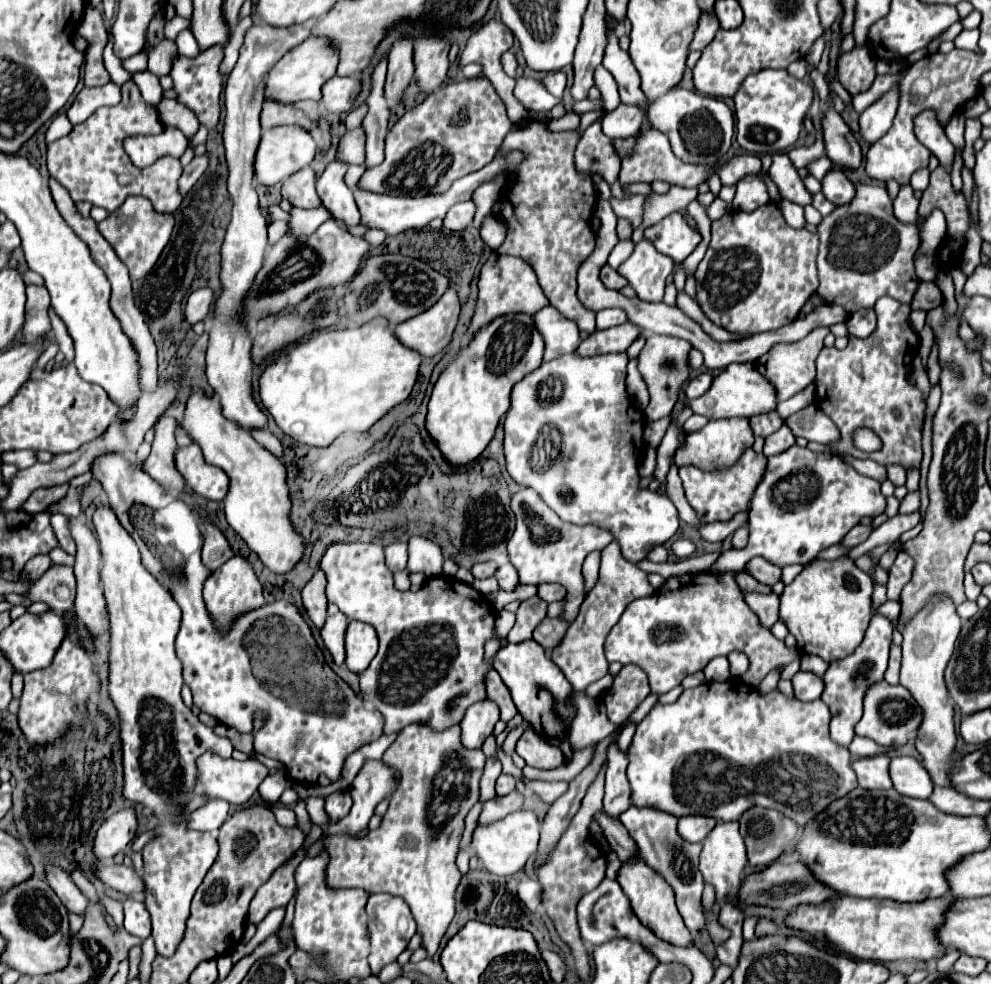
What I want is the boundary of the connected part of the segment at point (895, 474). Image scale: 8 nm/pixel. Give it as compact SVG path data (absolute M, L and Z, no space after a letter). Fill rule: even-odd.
M892 465L886 469L888 469L888 479L894 483L894 487L900 487L906 483L906 471L900 465Z

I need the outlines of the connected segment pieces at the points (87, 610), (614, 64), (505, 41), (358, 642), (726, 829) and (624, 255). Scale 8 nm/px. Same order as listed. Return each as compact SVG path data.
M70 519L70 531L72 537L78 545L76 553L76 565L74 565L74 575L76 575L76 601L74 601L74 611L82 625L90 631L94 639L102 639L104 643L110 637L110 627L108 627L108 609L106 609L106 599L104 591L100 587L100 547L94 537L94 533L88 529L88 525L82 519Z
M610 31L602 65L614 75L624 105L640 105L640 109L648 109L650 103L640 89L640 75L636 73L636 67L632 65L628 53L618 47L618 37Z
M490 19L488 23L484 23L484 25L480 25L480 29L476 31L476 33L472 33L470 35L470 39L468 39L468 43L466 43L466 47L464 47L464 51L460 53L460 59L458 59L458 67L462 69L464 65L468 65L468 63L480 63L482 67L484 67L484 75L492 81L492 85L494 85L494 89L496 89L496 93L500 95L500 99L506 103L506 107L508 107L508 117L510 117L510 121L514 123L514 125L518 125L518 123L522 123L526 117L528 117L528 111L522 107L522 103L514 97L514 79L510 79L506 73L504 73L504 69L502 69L502 63L500 63L500 57L502 57L502 53L504 51L508 51L510 47L512 47L512 41L514 41L514 35L512 35L512 31L502 23L502 21L496 21L496 19Z
M350 621L346 631L346 665L354 673L362 673L378 651L378 637L372 625Z
M736 821L728 823L716 823L716 827L708 833L708 837L702 841L702 851L700 851L700 873L704 881L708 881L716 889L716 899L718 903L724 903L728 895L732 895L740 887L742 871L746 867L746 847L744 839L738 831Z
M630 237L624 239L624 241L618 241L618 245L612 249L612 253L610 253L610 257L608 257L608 265L610 265L612 269L616 269L622 261L628 259L628 255L632 253L632 249L634 249L634 243L632 243Z

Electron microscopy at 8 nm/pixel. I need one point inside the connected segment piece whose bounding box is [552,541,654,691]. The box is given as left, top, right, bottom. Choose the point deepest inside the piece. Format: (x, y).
(580, 656)

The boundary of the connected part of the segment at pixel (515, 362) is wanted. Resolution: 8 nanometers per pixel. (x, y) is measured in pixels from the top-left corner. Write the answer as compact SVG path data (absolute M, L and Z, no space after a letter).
M508 313L496 317L496 321L490 321L484 329L478 329L470 343L460 349L458 357L440 373L428 403L426 427L432 439L438 441L442 455L452 465L466 465L486 449L486 445L494 437L494 429L498 427L500 417L510 409L510 391L514 383L518 383L524 375L532 373L542 363L542 355L544 339L540 337L540 331L534 327L532 317L526 313Z

